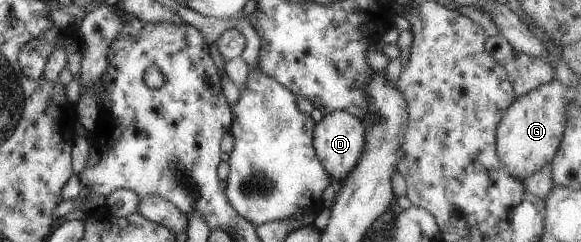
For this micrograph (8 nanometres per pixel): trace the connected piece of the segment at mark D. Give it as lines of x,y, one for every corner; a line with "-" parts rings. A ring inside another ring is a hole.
333,111
323,116
323,119
315,125
313,140
317,157
323,163
323,168
335,184
338,184
345,180
351,169
359,163
359,157
363,155
367,143
366,123
347,111

